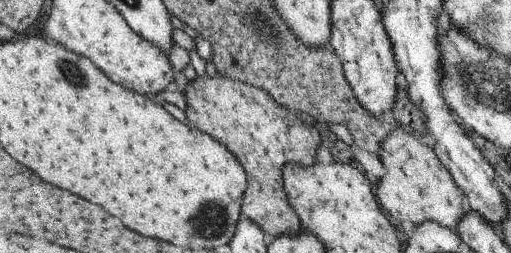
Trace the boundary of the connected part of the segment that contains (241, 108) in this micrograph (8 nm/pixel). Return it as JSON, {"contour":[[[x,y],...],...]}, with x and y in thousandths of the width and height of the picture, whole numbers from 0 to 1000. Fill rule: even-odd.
{"contour":[[[403,289],[368,320],[356,368],[364,407],[360,435],[368,494],[391,522],[411,534],[419,553],[434,565],[472,648],[479,672],[483,731],[474,771],[470,850],[495,874],[509,909],[530,937],[550,925],[579,925],[589,889],[577,830],[566,810],[560,775],[552,668],[558,648],[609,652],[616,636],[618,589],[624,573],[624,526],[613,498],[595,494],[571,435],[544,411],[517,352],[479,324],[454,316],[436,292],[419,304]]]}

